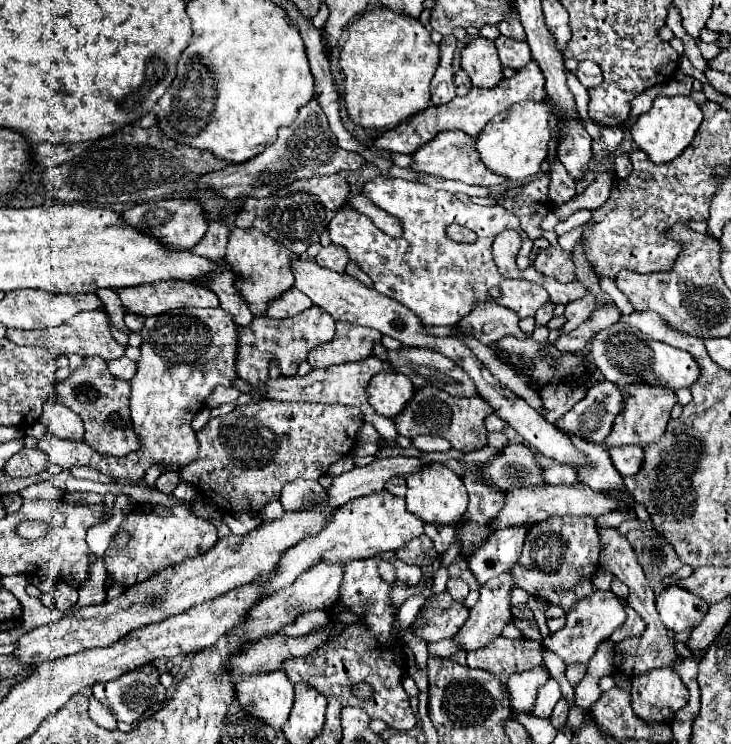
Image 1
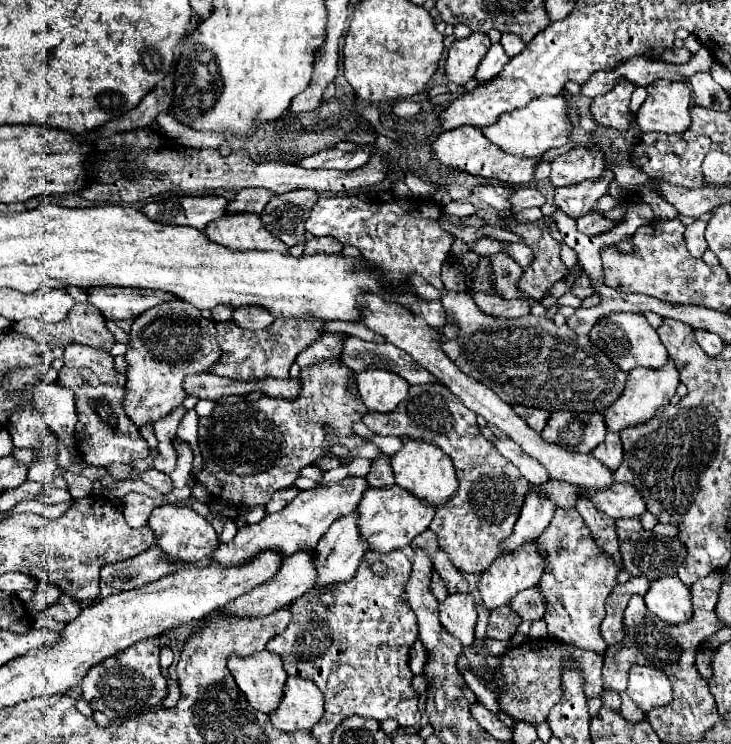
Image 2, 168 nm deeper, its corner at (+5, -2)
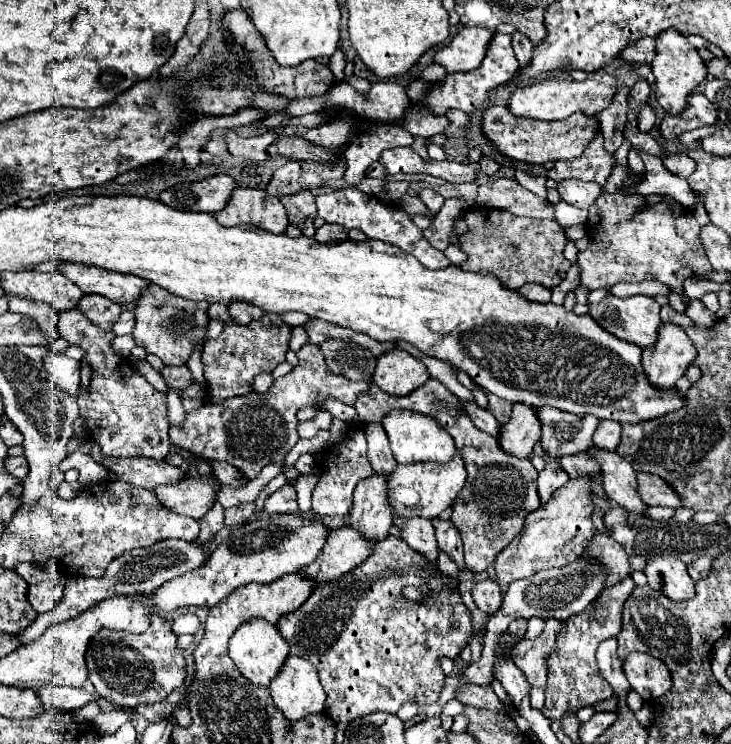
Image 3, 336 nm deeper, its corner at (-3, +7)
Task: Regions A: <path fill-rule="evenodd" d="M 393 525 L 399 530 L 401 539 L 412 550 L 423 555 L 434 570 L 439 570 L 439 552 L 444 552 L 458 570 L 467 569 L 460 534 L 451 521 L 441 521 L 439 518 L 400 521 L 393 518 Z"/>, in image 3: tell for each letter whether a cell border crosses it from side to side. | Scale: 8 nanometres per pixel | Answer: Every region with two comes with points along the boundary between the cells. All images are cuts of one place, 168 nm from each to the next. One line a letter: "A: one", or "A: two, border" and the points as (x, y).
A: two, border (432, 520), (431, 523), (439, 551)

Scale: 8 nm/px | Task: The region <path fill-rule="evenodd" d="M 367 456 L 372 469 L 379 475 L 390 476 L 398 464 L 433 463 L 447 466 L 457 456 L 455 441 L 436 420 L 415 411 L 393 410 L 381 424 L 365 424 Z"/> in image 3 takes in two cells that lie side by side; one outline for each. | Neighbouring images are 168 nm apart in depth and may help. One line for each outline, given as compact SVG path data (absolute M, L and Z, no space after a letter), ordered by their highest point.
M393 410L388 412L384 422L381 423L388 440L391 450L400 465L410 465L411 463L433 463L435 466L447 466L457 456L455 441L436 420L415 411Z
M365 424L367 456L372 469L379 475L390 476L398 465L391 450L388 434L382 424Z

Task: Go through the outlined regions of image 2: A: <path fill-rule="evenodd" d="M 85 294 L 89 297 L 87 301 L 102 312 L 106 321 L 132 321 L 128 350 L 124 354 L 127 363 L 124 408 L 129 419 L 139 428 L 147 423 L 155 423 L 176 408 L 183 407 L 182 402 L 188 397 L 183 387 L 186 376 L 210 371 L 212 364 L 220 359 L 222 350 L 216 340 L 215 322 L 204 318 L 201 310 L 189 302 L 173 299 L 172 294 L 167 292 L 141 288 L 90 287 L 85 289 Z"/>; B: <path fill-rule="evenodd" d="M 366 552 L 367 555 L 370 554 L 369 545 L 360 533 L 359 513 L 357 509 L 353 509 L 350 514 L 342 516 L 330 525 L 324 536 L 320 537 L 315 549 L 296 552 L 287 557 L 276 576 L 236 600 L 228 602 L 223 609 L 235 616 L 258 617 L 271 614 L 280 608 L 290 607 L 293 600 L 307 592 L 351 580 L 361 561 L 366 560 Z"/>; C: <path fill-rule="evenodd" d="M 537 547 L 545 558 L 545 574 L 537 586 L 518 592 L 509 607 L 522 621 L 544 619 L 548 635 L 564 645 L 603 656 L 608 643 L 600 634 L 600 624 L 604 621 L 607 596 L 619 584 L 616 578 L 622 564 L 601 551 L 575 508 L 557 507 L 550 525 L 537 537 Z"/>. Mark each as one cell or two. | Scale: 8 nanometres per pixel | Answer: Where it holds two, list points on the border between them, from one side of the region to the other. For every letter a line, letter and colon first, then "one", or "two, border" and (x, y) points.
A: two, border (173, 299), (150, 307), (132, 321)
B: two, border (315, 549), (316, 569), (317, 588)
C: two, border (537, 586), (540, 595), (544, 599), (544, 618)

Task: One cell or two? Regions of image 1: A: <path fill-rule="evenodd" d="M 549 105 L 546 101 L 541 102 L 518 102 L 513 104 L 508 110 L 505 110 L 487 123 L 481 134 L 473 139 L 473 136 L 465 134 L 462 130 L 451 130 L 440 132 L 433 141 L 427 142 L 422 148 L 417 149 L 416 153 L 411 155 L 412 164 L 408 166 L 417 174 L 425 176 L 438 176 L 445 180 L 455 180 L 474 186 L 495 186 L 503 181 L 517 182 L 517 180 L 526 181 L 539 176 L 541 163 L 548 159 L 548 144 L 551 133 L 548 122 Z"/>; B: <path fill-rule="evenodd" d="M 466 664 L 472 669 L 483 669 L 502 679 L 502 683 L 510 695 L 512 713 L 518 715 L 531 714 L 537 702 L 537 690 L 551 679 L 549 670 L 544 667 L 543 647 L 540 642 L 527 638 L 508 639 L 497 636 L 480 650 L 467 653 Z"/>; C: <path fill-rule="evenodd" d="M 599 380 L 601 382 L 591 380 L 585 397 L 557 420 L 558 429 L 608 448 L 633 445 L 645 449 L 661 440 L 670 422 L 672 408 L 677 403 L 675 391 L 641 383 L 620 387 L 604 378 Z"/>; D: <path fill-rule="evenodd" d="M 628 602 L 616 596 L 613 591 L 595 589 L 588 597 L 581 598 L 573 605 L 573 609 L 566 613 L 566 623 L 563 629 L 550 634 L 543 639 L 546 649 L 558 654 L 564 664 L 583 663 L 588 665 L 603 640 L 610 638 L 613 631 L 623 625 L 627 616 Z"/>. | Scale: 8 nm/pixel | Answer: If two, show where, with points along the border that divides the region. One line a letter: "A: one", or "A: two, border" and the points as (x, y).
A: two, border (476, 139), (474, 149), (480, 161), (504, 180)
B: two, border (543, 667), (535, 666), (520, 672), (514, 672), (505, 683)
C: two, border (620, 387), (624, 406), (614, 418), (604, 443)
D: one

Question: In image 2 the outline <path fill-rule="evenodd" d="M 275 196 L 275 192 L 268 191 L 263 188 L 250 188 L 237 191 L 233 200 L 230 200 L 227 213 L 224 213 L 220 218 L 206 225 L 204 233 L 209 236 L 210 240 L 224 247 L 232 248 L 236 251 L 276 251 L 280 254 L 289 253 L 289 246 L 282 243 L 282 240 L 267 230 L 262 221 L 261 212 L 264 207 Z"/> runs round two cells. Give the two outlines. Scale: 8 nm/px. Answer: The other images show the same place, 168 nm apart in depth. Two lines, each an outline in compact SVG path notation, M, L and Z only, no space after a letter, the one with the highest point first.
M250 188L237 191L233 200L230 200L227 213L256 212L261 213L264 207L275 196L275 192L263 188Z
M256 212L224 213L206 225L204 233L210 240L236 251L276 251L289 253L289 246L267 230L262 214Z

